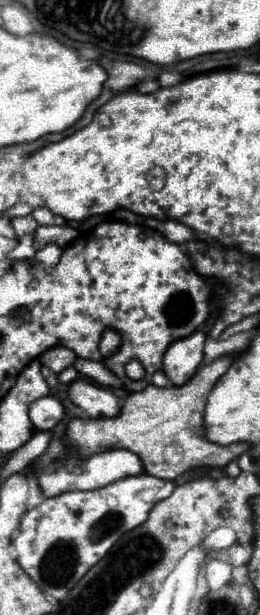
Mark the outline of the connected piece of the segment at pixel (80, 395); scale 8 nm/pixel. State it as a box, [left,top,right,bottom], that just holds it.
[69,380,121,418]

